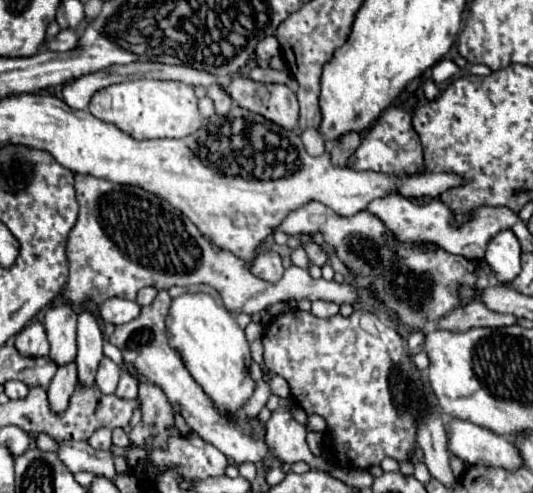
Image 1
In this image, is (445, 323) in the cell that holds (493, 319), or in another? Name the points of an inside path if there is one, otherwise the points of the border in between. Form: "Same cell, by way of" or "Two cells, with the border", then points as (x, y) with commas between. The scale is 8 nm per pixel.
Same cell, by way of (475, 322)

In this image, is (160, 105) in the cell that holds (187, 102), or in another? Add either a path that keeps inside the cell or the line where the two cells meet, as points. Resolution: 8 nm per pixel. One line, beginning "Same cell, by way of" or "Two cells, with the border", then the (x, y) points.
Same cell, by way of (175, 110)

